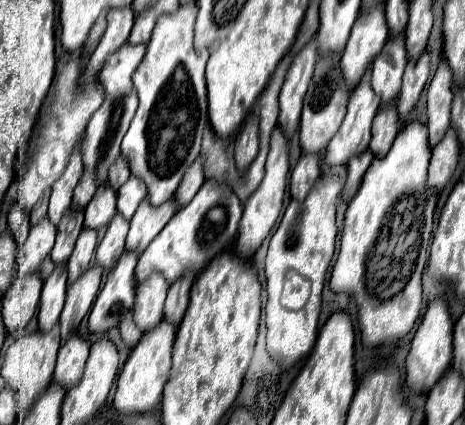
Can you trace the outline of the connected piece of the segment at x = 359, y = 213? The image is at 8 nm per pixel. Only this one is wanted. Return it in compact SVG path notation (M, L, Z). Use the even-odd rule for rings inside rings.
M411 121L401 129L401 135L397 135L389 155L375 157L369 165L369 171L365 173L365 179L357 191L357 195L351 199L347 213L345 213L345 227L341 235L341 249L339 257L331 271L331 289L335 293L359 293L359 289L353 287L353 271L365 271L367 255L377 241L377 231L381 227L381 215L401 199L401 195L415 195L427 193L427 167L429 167L431 147L427 143L427 127L419 121Z

